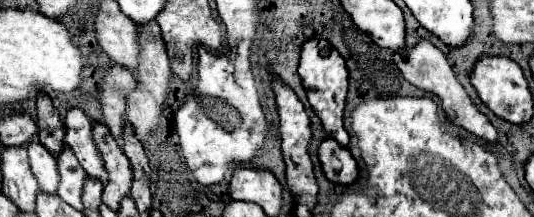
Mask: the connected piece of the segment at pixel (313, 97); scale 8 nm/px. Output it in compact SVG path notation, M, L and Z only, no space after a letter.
M309 39L303 45L301 61L299 61L299 75L303 79L303 85L307 89L307 99L315 113L319 115L325 131L341 145L349 145L349 133L343 127L343 113L347 105L347 93L349 93L349 73L345 67L343 57L339 51L325 39Z

